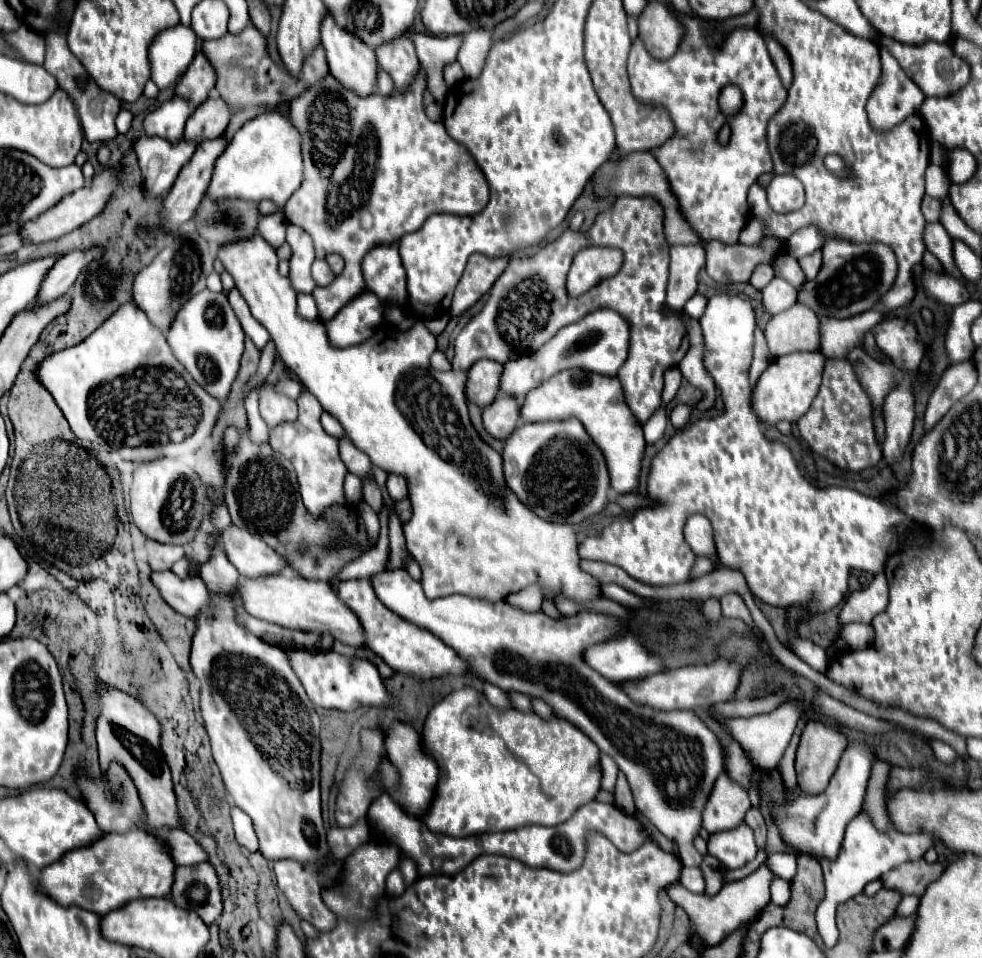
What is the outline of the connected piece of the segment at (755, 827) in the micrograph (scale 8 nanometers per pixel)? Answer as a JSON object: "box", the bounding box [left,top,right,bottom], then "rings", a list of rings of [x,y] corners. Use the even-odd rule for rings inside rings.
{"box":[745,808,765,844],"rings":[[[751,808],[751,810],[747,810],[747,814],[745,814],[745,824],[749,824],[749,828],[753,830],[753,834],[755,834],[755,840],[757,840],[757,844],[765,844],[765,820],[763,820],[763,816],[761,816],[761,812],[759,810],[755,810],[755,808]]]}

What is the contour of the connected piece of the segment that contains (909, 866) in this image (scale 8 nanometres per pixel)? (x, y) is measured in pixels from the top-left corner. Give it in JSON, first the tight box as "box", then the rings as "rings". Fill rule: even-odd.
{"box":[881,858,943,896],"rings":[[[923,858],[917,862],[905,862],[903,866],[897,866],[891,870],[891,874],[885,874],[881,880],[885,888],[899,890],[903,896],[907,894],[917,894],[921,896],[925,888],[937,880],[943,872],[943,866],[939,862],[927,864]]]}

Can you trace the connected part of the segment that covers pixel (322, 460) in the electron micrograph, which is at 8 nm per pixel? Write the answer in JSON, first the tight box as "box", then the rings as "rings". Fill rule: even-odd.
{"box":[269,392,347,520],"rings":[[[305,392],[299,396],[297,404],[299,404],[299,418],[295,422],[279,424],[277,428],[273,428],[269,442],[275,452],[281,452],[281,454],[285,454],[285,458],[291,460],[291,464],[297,472],[301,500],[303,500],[307,512],[315,520],[321,520],[321,518],[325,518],[325,512],[331,506],[345,506],[343,480],[345,480],[347,468],[339,458],[339,440],[329,436],[319,422],[323,408],[317,402],[317,398],[309,392]]]}

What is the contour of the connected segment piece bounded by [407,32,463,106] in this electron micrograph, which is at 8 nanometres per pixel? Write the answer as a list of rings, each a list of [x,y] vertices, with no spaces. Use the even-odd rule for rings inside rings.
[[[413,34],[407,36],[415,42],[415,48],[420,65],[427,74],[427,90],[435,98],[439,106],[447,96],[447,84],[443,78],[443,70],[457,58],[457,50],[461,46],[463,36],[431,36],[427,34]]]

